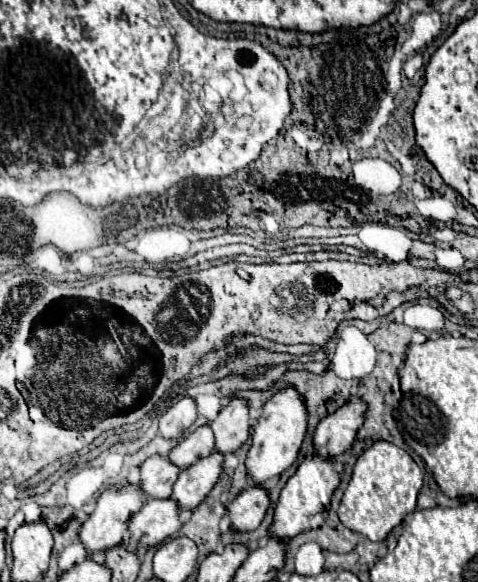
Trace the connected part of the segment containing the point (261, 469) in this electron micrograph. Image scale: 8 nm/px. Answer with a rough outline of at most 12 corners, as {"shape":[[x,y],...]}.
{"shape":[[293,388],[265,406],[245,458],[265,486],[297,458],[307,410]]}

